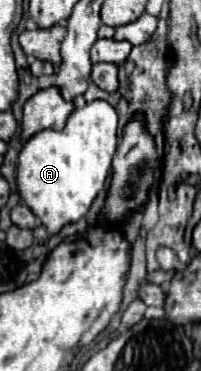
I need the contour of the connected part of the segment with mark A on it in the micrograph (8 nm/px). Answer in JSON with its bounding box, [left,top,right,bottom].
[17,101,117,233]

